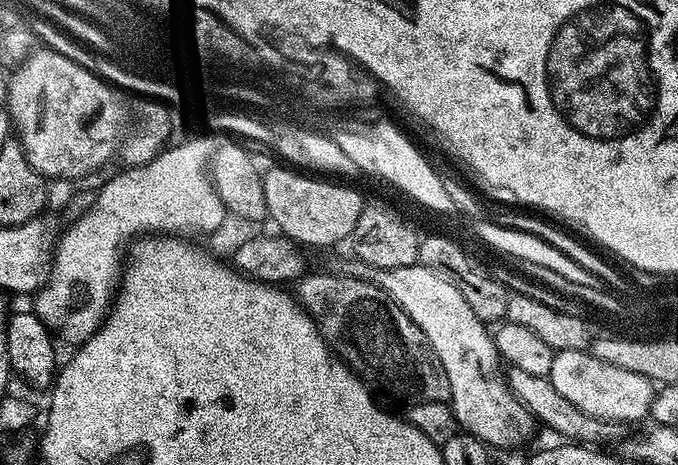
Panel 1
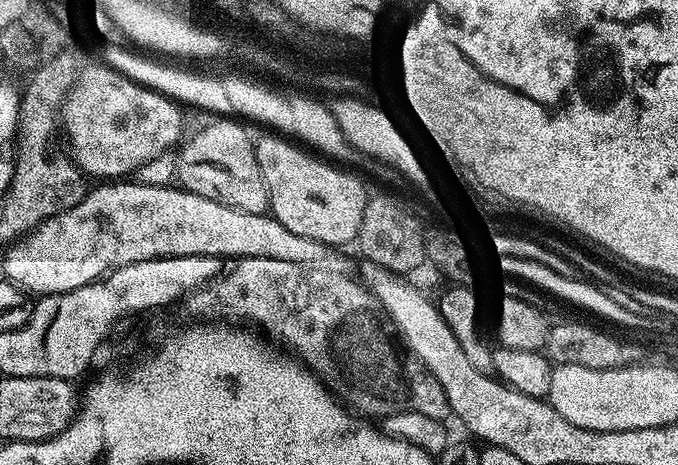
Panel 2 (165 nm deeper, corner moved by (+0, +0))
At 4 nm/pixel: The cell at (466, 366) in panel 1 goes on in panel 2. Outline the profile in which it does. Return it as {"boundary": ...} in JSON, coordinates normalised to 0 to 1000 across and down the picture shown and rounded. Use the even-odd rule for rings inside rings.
{"boundary":[[[153,391],[149,404],[142,404],[131,411],[121,426],[121,434],[115,434],[108,447],[99,447],[96,456],[87,456],[83,465],[77,465],[72,473],[65,473],[55,486],[49,499],[43,499],[32,516],[22,518],[10,535],[12,542],[6,551],[6,585],[4,591],[13,604],[22,611],[28,622],[37,630],[46,632],[53,628],[55,639],[78,637],[87,628],[102,628],[115,615],[127,615],[136,609],[137,602],[149,600],[167,585],[170,576],[180,572],[192,572],[198,563],[209,563],[211,559],[232,559],[233,555],[245,555],[246,551],[316,551],[329,555],[329,551],[342,551],[341,555],[353,555],[357,551],[373,551],[375,555],[410,555],[410,563],[440,563],[441,568],[453,568],[456,572],[466,572],[473,566],[472,559],[481,542],[479,527],[472,525],[466,516],[457,512],[445,512],[445,503],[428,503],[428,495],[422,495],[419,486],[412,482],[409,473],[401,471],[395,460],[369,460],[358,456],[350,447],[336,447],[332,439],[316,434],[310,426],[298,426],[292,417],[277,413],[264,400],[239,398],[212,398],[202,391]]]}

